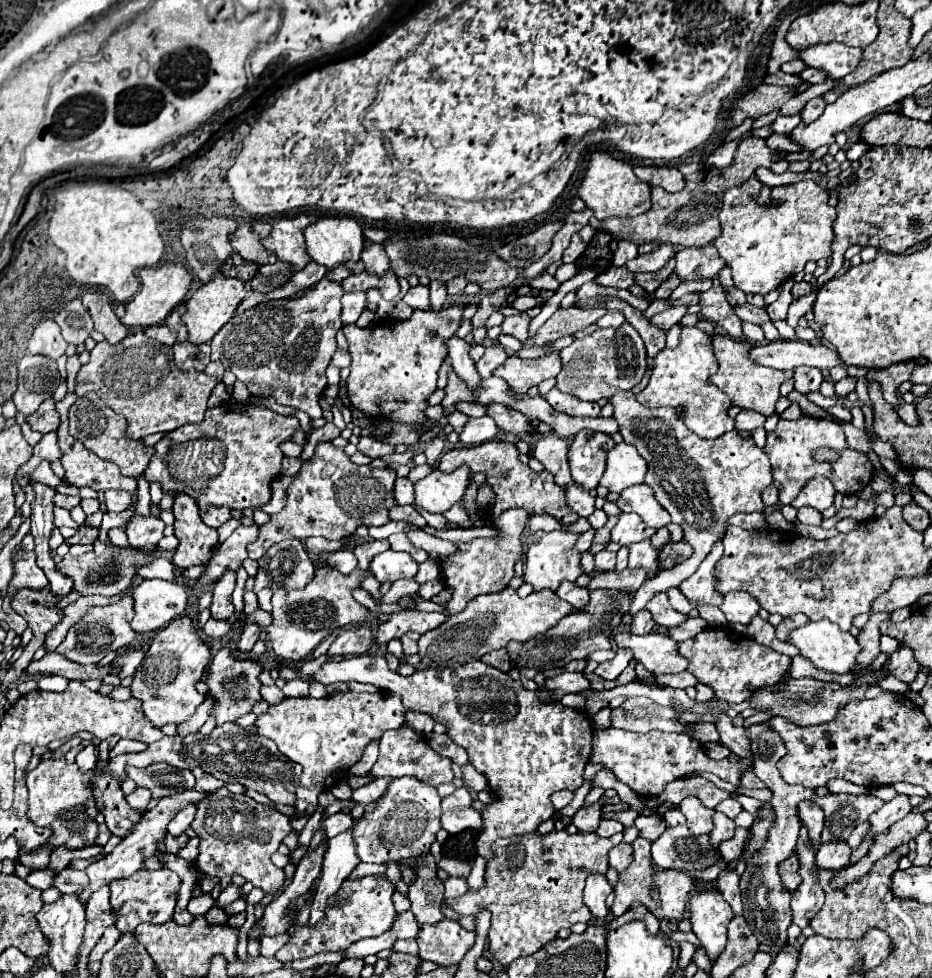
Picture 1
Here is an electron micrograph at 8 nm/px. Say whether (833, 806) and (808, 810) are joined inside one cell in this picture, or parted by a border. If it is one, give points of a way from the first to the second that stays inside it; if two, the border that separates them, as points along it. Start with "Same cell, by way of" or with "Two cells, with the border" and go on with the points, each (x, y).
Two cells, with the border (813, 798), (813, 800), (817, 804), (820, 804), (820, 807), (822, 807), (825, 813), (825, 823), (823, 831), (821, 832), (820, 844)

